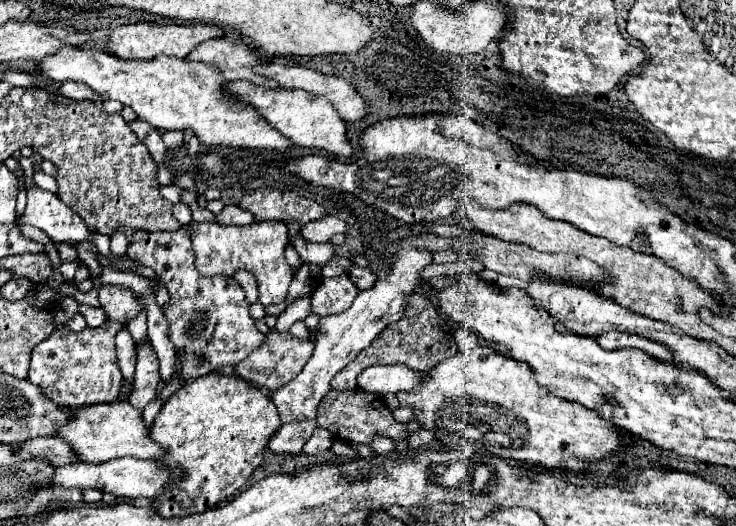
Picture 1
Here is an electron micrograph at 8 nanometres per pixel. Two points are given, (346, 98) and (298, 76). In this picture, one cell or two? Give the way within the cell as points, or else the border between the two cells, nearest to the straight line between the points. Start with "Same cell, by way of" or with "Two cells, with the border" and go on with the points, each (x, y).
Same cell, by way of (342, 91)

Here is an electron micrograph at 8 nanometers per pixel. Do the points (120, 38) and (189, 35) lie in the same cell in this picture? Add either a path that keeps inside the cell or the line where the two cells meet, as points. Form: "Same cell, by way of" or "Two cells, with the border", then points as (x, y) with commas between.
Same cell, by way of (155, 38)

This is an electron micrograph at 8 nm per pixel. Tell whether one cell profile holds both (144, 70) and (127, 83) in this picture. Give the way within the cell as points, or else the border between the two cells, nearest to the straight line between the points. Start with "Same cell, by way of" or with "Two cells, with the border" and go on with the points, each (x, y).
Same cell, by way of (135, 75)

